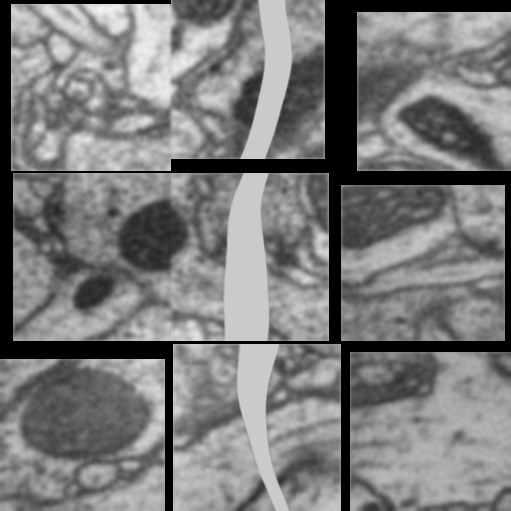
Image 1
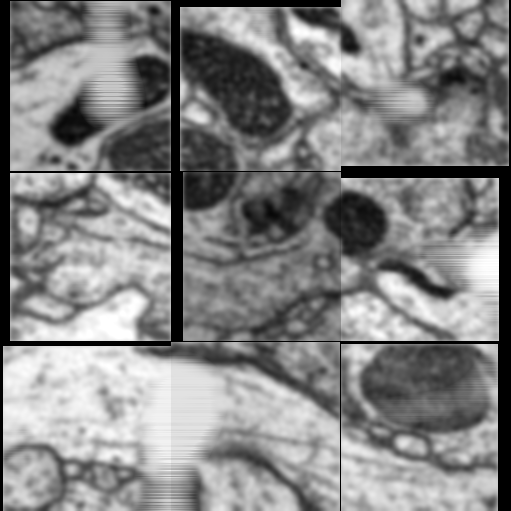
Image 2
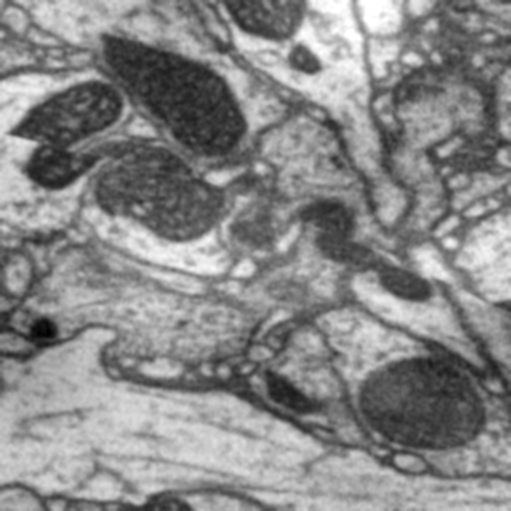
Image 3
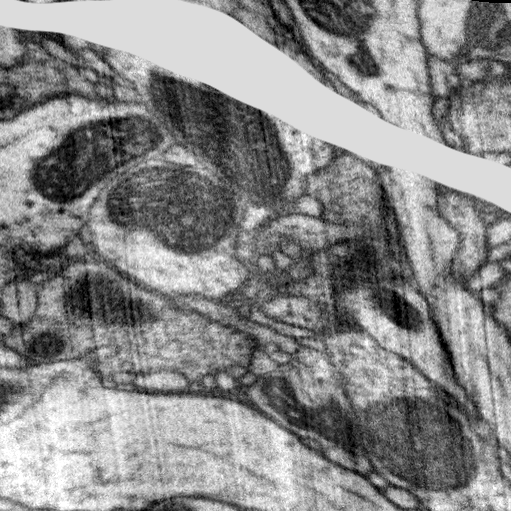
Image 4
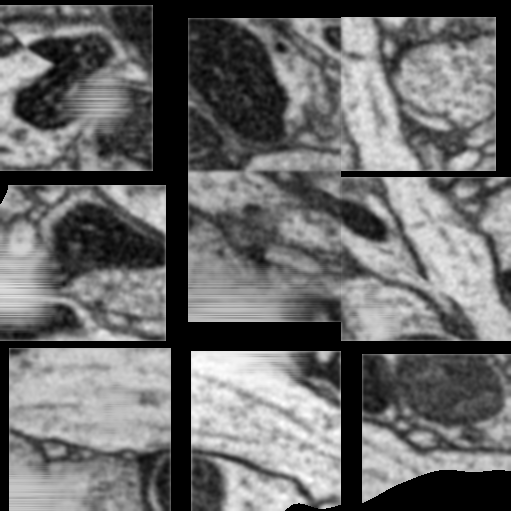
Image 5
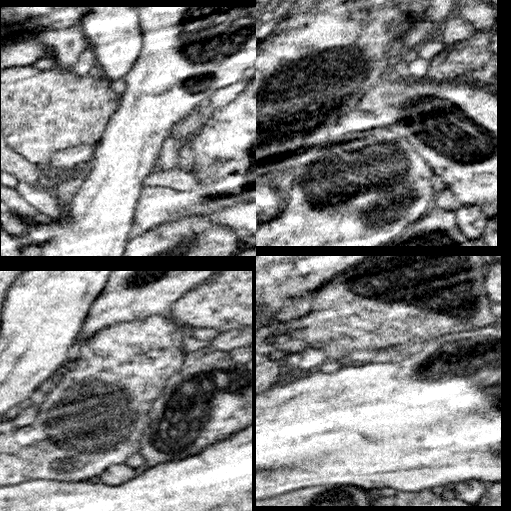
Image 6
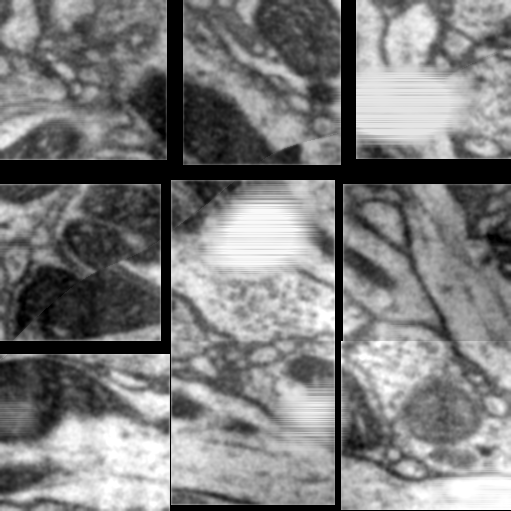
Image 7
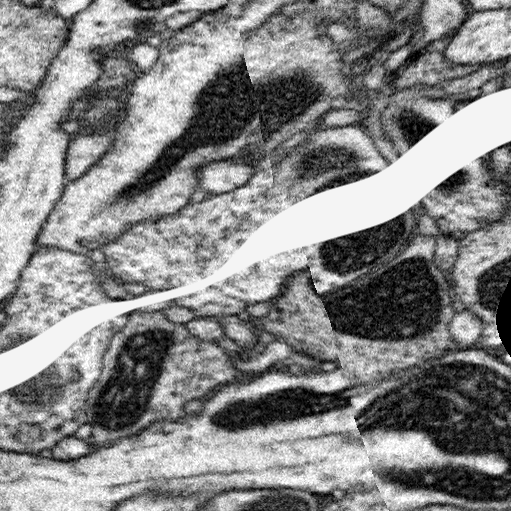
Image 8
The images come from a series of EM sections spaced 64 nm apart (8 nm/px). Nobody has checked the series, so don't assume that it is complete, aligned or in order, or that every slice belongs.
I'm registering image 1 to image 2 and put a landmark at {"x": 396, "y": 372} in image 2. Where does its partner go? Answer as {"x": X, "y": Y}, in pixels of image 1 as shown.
{"x": 114, "y": 403}

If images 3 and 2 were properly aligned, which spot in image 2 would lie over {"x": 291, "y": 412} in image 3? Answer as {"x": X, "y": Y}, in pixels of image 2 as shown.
{"x": 309, "y": 386}

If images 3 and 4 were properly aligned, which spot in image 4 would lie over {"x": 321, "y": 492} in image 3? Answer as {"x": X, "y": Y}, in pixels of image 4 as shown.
{"x": 318, "y": 508}

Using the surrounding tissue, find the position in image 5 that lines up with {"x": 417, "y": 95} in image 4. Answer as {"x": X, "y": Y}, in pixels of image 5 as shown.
{"x": 367, "y": 60}

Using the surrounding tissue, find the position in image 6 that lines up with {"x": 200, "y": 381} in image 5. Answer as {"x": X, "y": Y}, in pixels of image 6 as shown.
{"x": 336, "y": 413}

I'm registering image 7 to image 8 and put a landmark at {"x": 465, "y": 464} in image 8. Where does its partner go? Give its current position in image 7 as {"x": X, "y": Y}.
{"x": 18, "y": 455}

